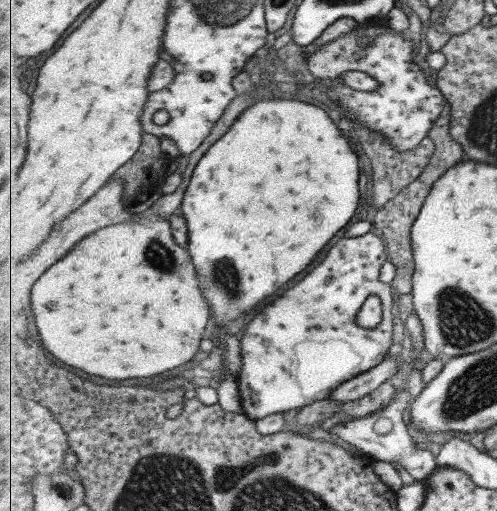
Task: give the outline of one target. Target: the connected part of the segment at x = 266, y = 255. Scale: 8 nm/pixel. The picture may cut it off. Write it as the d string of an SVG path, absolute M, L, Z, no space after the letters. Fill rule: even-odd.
M272 99L258 100L250 104L234 121L234 126L230 128L228 134L223 134L209 149L195 166L193 173L189 179L189 185L182 199L181 212L186 219L188 225L189 243L186 248L190 250L192 260L196 262L196 270L200 270L200 286L204 286L204 294L208 294L208 304L212 306L212 316L216 324L221 326L217 333L213 333L213 348L209 355L201 360L198 364L202 369L208 370L213 376L219 376L221 383L217 386L219 394L219 405L223 406L228 412L244 412L242 399L240 396L239 382L236 376L230 372L224 372L224 350L218 346L223 340L228 349L227 339L229 332L227 331L232 322L236 318L240 318L242 314L254 310L258 304L262 304L264 300L268 300L270 296L274 296L278 290L282 290L290 280L294 280L298 274L302 274L304 270L309 271L316 263L314 260L320 256L320 252L332 242L332 238L356 216L356 210L360 206L360 166L358 166L358 156L354 154L348 138L342 134L342 129L336 126L336 122L326 114L326 110L312 103L306 103L293 99Z

